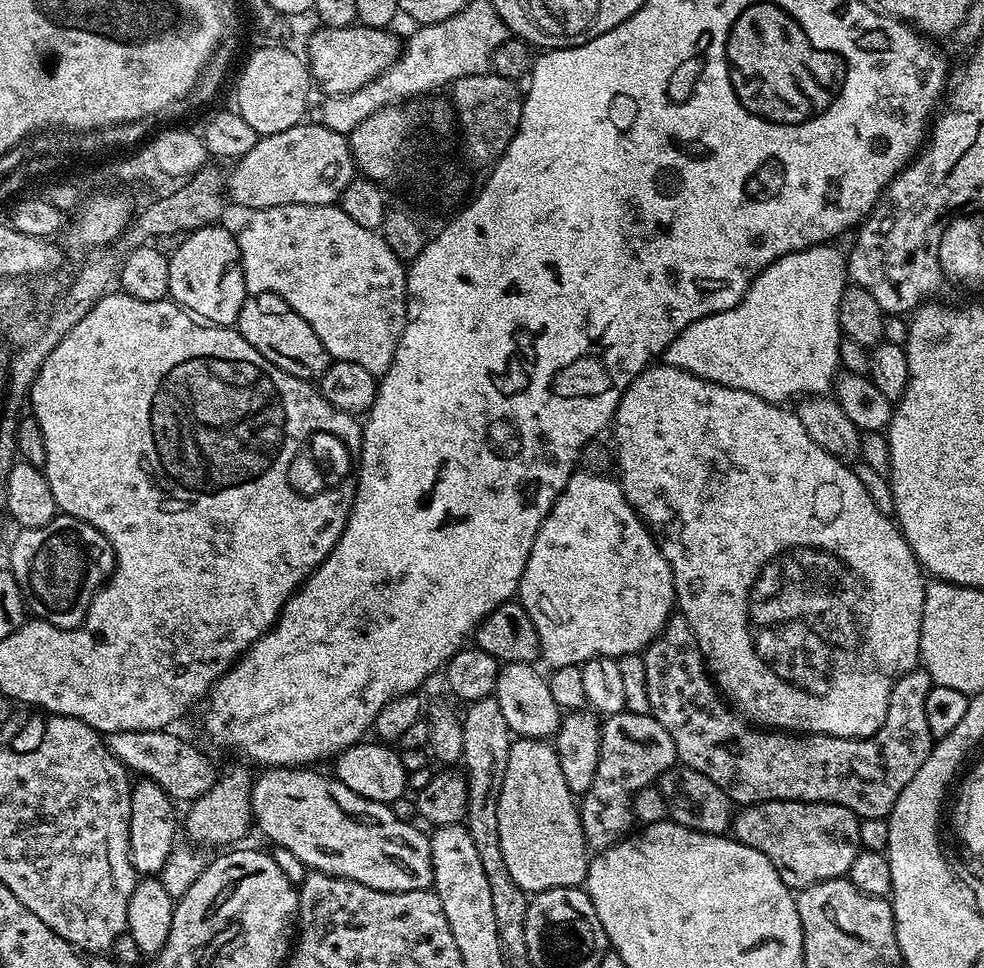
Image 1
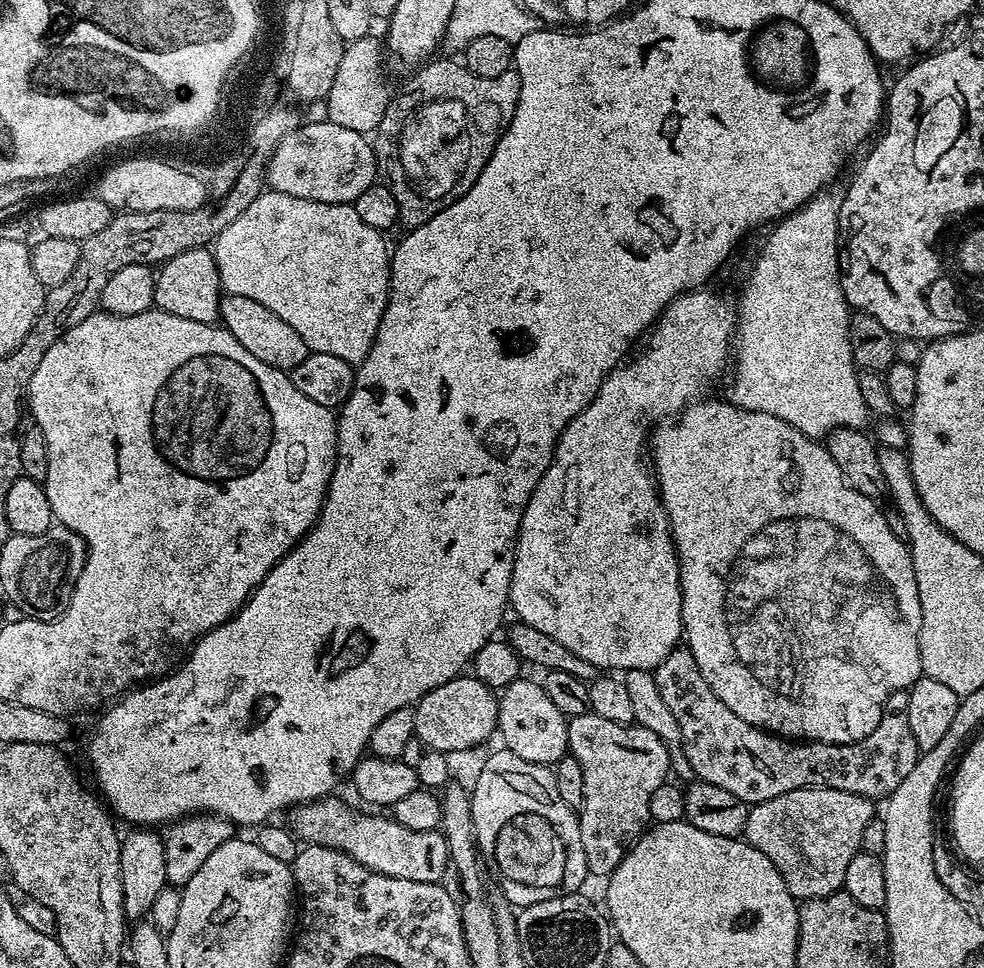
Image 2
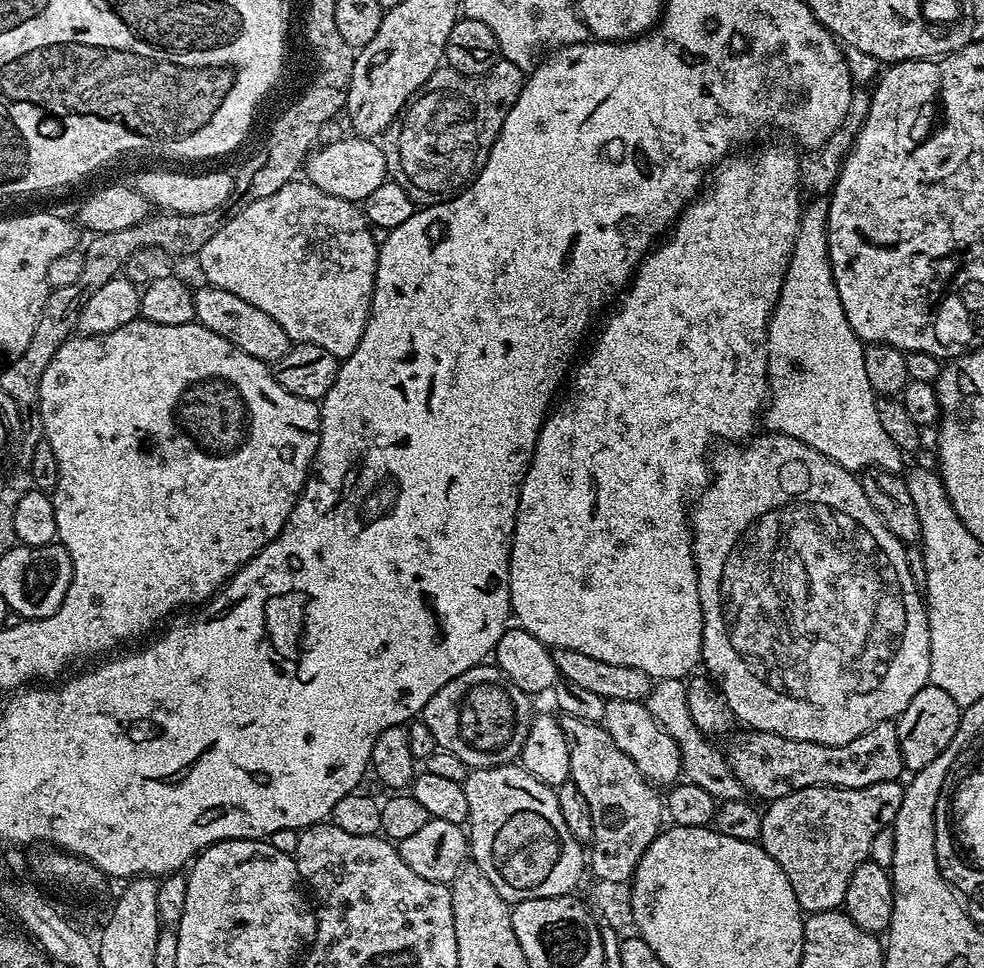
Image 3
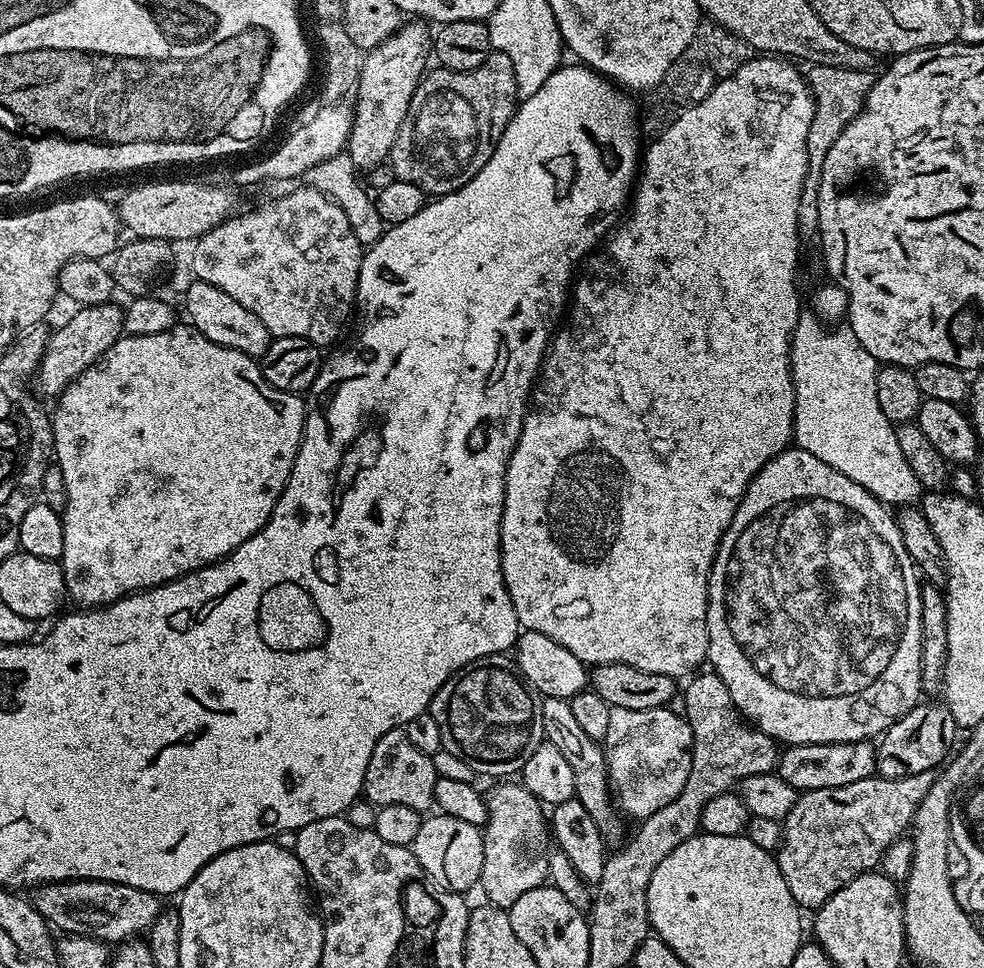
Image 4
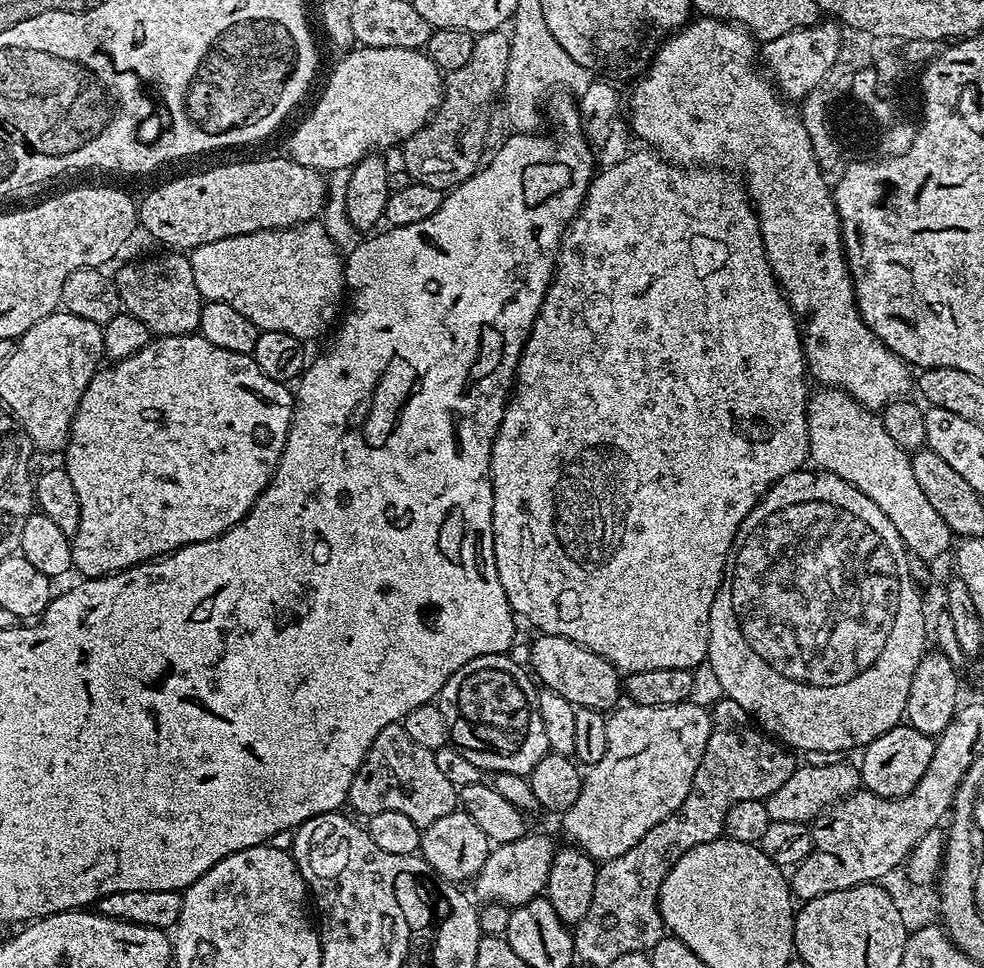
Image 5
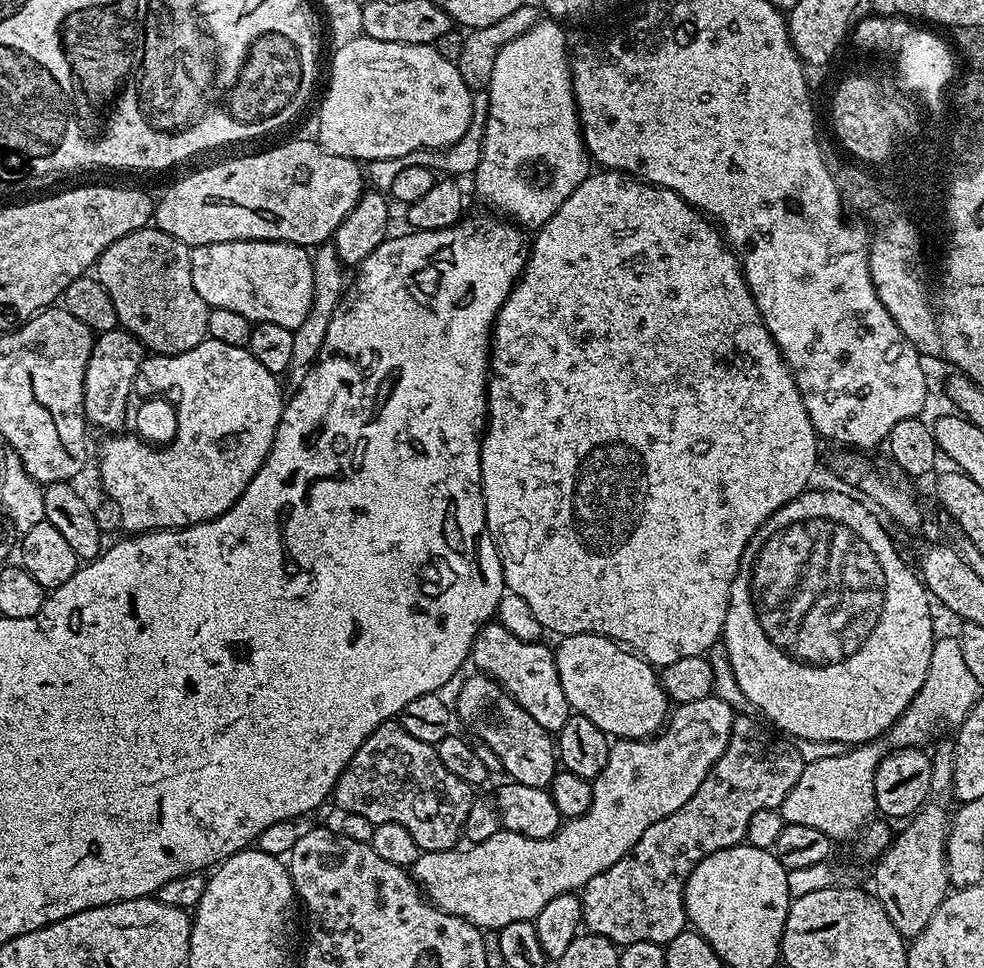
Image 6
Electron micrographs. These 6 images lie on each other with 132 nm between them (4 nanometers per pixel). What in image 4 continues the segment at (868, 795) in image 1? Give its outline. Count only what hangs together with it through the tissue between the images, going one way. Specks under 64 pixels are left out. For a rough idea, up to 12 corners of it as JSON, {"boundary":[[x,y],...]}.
{"boundary":[[790,744],[778,775],[800,792],[876,772],[876,744]]}

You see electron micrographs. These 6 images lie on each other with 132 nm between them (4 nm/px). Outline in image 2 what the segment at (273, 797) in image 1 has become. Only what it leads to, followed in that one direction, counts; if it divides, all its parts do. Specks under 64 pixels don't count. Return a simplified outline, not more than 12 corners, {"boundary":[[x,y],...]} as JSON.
{"boundary":[[336,799],[291,809],[304,844],[372,872],[441,883],[439,831]]}

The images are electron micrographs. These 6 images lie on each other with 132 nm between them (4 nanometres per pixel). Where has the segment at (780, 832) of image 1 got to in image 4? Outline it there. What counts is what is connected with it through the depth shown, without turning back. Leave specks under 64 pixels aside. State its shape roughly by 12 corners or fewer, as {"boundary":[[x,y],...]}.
{"boundary":[[935,771],[800,792],[775,853],[801,909],[879,865]]}

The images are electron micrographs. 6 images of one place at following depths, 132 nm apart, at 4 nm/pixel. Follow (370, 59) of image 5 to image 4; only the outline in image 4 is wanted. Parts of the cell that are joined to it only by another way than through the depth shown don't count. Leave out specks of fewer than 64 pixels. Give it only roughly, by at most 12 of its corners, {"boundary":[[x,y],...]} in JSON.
{"boundary":[[332,102],[265,160],[234,172],[240,186],[303,177],[345,151],[353,109]]}

